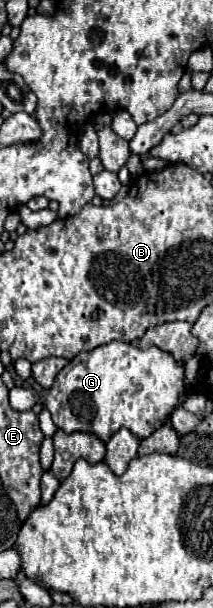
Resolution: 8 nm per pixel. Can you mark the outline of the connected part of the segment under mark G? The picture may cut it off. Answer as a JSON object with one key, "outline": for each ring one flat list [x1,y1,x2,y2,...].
{"outline":[[109,342,91,352,77,354,55,378,53,388,47,394,47,410,53,416,57,428,71,432,89,432,99,440,107,442,121,426,129,428,137,438,147,438,151,432,161,428,173,410,189,396,185,386,185,364,177,362,171,352,157,346,141,350,127,342]]}

